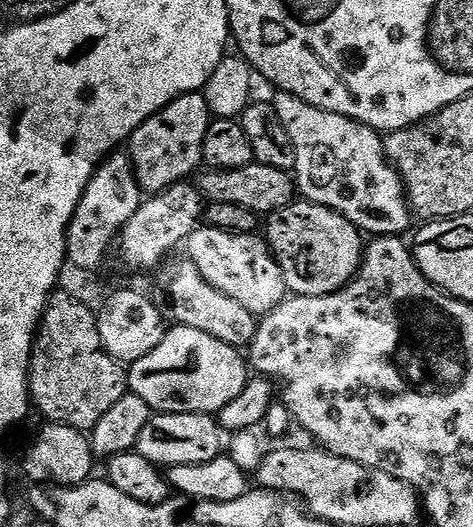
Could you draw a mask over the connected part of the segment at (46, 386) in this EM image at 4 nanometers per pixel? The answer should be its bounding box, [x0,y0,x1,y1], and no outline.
[28,290,130,434]

